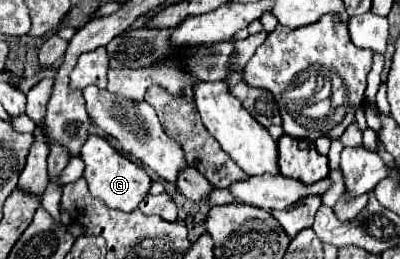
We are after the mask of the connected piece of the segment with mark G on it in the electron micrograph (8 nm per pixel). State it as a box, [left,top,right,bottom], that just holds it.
[80,135,150,211]

